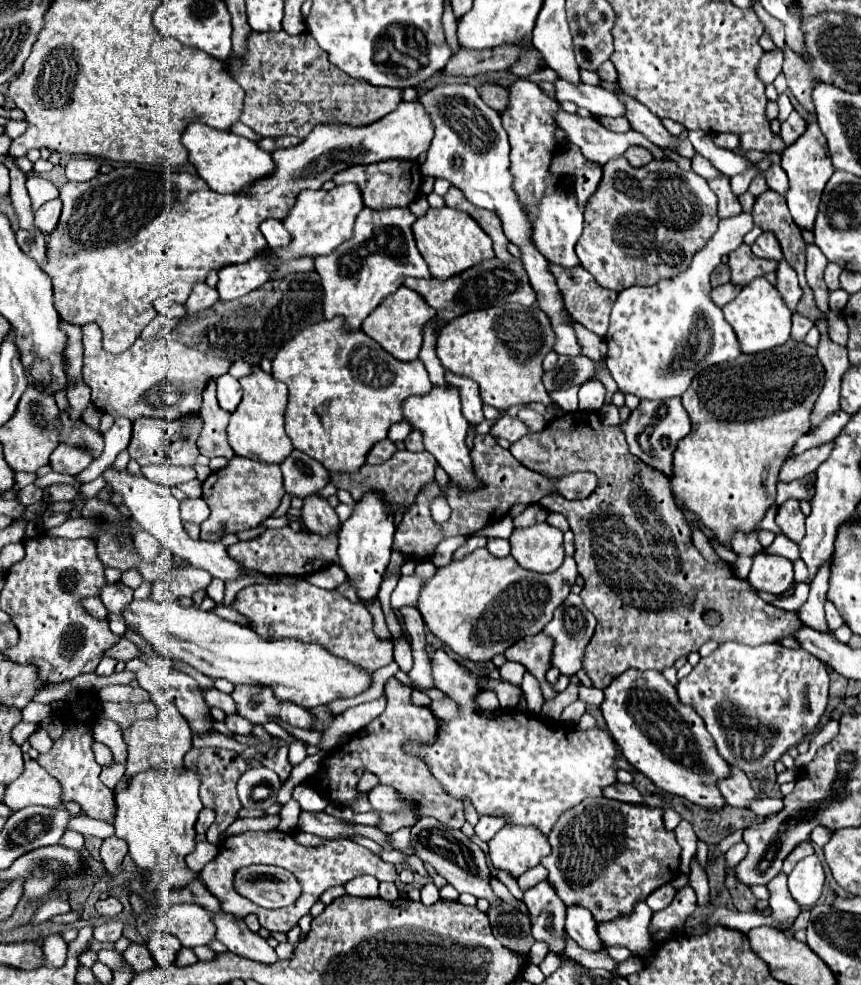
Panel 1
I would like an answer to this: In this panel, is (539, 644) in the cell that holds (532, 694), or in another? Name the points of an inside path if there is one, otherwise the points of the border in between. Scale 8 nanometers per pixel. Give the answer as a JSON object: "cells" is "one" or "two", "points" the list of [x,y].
{"cells":"two","points":[[527,672],[532,673],[532,675],[539,681],[543,693],[543,698],[545,699],[545,701]]}

